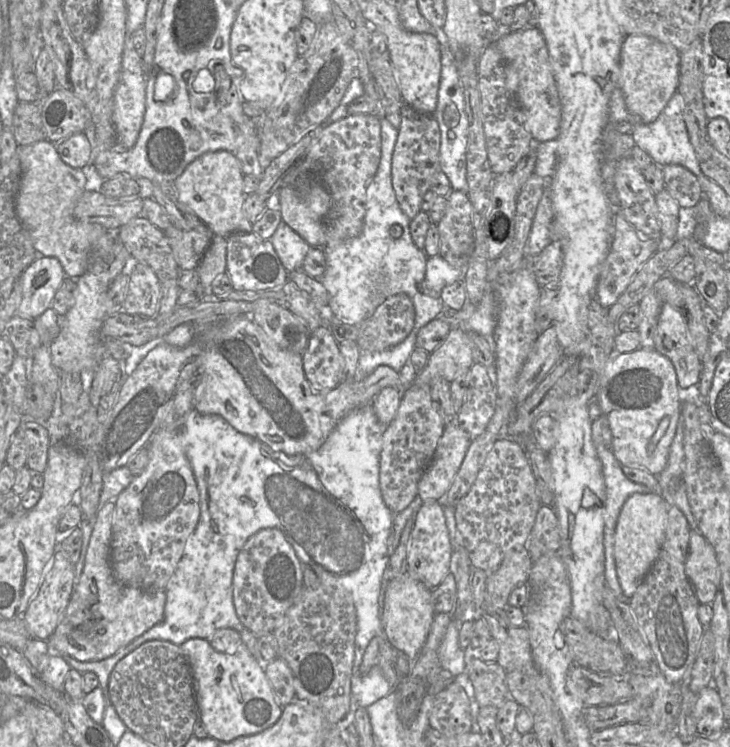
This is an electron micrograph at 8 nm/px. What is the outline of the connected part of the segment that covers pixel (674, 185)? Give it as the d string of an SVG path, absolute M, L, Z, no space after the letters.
M678 164L662 167L665 189L680 207L694 208L703 197L697 177L687 168Z

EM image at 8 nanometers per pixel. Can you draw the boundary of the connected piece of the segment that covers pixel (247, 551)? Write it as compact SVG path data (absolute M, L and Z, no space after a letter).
M265 528L248 538L237 556L233 572L233 603L236 614L246 629L256 637L273 633L303 587L301 562L279 529Z

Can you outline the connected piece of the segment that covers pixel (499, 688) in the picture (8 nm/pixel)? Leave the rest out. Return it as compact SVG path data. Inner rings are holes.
M474 658L466 664L478 707L500 708L510 698L503 668L497 662L484 662Z

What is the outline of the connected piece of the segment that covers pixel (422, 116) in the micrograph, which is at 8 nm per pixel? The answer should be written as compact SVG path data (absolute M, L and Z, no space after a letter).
M403 103L400 108L400 127L392 155L391 175L397 202L409 219L413 219L421 210L422 198L430 190L435 174L441 170L439 152L440 130L434 116Z

